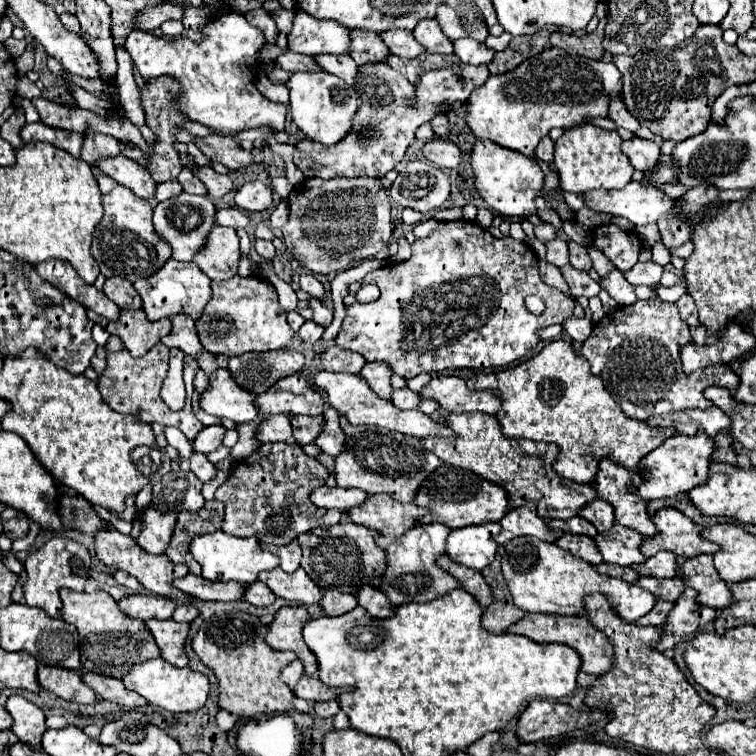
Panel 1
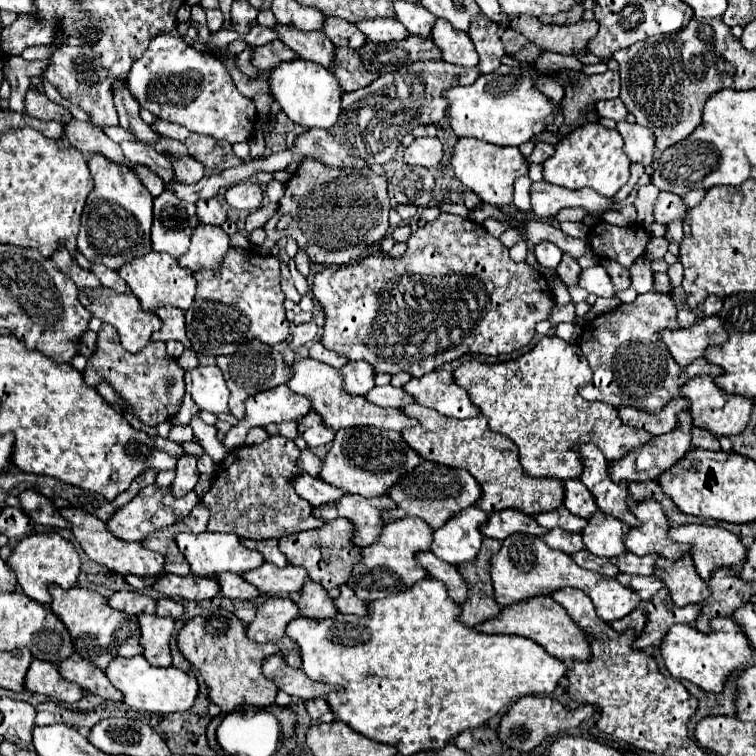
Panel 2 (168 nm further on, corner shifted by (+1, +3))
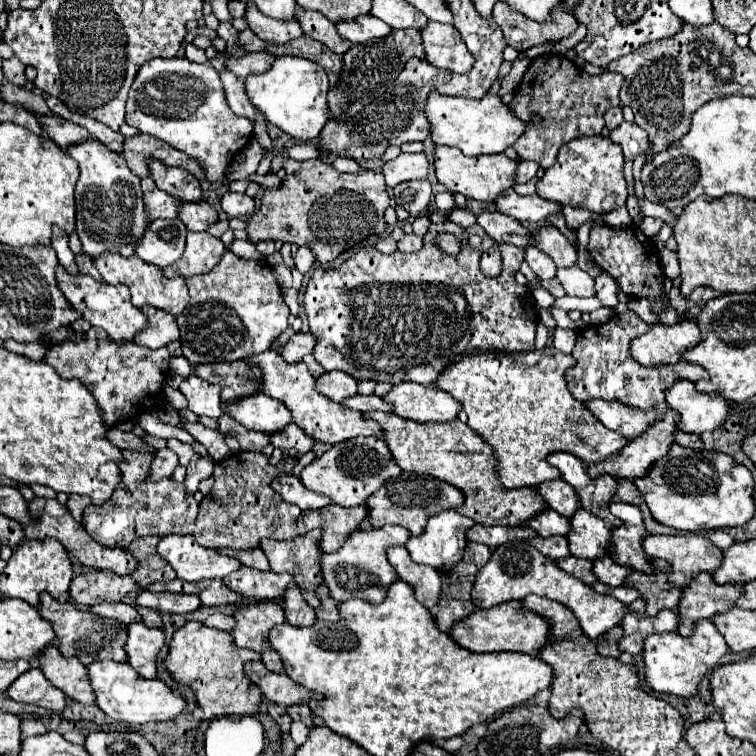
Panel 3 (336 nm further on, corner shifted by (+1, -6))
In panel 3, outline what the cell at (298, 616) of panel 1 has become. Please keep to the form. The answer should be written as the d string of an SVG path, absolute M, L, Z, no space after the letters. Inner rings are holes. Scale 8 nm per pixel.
M260 601L254 605L242 607L238 613L234 613L234 617L236 617L236 627L232 629L234 643L238 647L248 647L248 649L260 651L262 661L270 671L286 673L280 655L272 649L272 645L268 641L270 629L286 623L282 605L276 605L270 601Z

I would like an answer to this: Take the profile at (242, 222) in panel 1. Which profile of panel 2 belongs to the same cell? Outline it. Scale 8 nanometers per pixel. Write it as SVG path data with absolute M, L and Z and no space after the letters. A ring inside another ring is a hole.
M216 198L200 200L196 204L196 216L200 218L202 224L216 224L216 226L220 226L228 218L226 208L220 206L220 202Z

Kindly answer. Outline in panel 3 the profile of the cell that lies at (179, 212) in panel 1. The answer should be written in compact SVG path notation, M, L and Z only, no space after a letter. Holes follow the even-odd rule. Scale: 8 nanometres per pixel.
M156 219L136 245L136 255L156 267L176 263L186 247L188 229L180 219Z

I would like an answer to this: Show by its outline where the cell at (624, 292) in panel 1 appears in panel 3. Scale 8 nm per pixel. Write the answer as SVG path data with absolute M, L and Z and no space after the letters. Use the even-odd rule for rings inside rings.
M580 267L558 269L556 279L562 283L566 295L570 295L570 297L594 297L596 295L594 277L590 277Z

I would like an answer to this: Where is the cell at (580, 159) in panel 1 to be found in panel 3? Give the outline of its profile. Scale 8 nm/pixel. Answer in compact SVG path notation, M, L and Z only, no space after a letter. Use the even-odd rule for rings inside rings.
M584 137L584 139L572 139L564 147L560 147L556 163L546 169L544 177L538 181L536 193L542 195L542 199L560 201L562 205L570 207L582 207L594 213L610 213L626 203L628 189L622 173L624 157L620 151L620 145L614 143L610 137Z

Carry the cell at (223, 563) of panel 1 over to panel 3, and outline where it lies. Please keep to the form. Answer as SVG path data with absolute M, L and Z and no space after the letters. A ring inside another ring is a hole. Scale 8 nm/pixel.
M166 535L158 543L158 553L176 569L178 577L184 581L224 579L242 567L242 563L234 557L226 557L216 549L198 545L194 535Z

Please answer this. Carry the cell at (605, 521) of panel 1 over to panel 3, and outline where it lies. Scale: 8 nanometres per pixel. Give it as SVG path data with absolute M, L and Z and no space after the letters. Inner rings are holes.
M564 479L544 483L538 487L538 491L546 499L546 503L550 503L552 509L556 509L560 515L564 515L568 519L580 509L580 499L578 499L576 491Z

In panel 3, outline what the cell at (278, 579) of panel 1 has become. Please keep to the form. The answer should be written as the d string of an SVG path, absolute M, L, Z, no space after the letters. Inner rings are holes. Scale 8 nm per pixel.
M242 567L240 571L228 575L228 579L224 579L224 583L244 595L244 597L250 597L250 599L258 599L258 601L270 601L270 599L278 599L284 595L284 591L294 585L294 579L292 575L288 573L260 573L256 569L250 569L250 567Z

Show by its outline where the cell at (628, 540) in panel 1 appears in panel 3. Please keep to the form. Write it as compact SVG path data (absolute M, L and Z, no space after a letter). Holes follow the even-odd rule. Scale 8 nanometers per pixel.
M580 509L572 519L572 531L568 533L570 551L574 557L598 559L610 555L612 527L586 509Z

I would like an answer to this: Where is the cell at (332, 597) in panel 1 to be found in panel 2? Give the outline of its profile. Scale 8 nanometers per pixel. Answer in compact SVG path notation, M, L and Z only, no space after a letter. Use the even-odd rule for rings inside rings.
M312 580L304 582L304 586L300 590L300 598L296 604L298 604L300 612L312 620L332 618L338 612L332 604L332 598L326 594L326 590Z

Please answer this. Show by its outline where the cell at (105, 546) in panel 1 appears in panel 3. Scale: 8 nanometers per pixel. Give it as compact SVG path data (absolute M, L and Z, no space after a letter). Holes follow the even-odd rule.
M34 499L30 503L30 515L36 517L38 521L32 525L24 525L24 535L28 539L56 539L64 545L64 549L68 553L72 553L82 565L90 567L90 569L110 569L116 575L126 575L132 573L138 565L138 561L126 551L126 549L116 549L116 547L104 547L100 543L96 543L84 529L84 525L80 525L78 521L74 521L74 517L70 515L70 511L66 509L66 505L58 503L56 499Z

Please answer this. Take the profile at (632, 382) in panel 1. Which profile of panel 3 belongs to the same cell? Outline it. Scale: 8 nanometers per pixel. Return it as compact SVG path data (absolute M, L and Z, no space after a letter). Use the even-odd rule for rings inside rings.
M626 309L622 313L616 313L610 321L602 325L590 325L584 331L580 331L576 347L572 351L572 357L576 359L576 367L572 367L566 373L566 383L568 383L570 393L582 403L600 397L604 401L620 401L640 411L650 411L652 407L656 407L656 403L662 403L666 399L666 391L678 379L688 379L688 381L698 381L702 377L708 379L708 373L700 365L692 365L684 361L680 363L680 367L644 367L640 365L632 357L630 345L634 337L638 337L640 333L646 333L650 327L652 325L644 323L634 311Z

